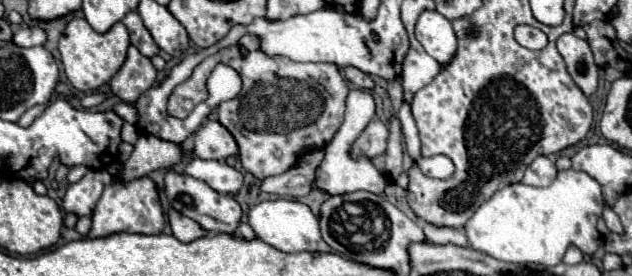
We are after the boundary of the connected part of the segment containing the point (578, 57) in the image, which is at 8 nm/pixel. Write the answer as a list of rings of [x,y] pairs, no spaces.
[[[565,33],[557,39],[557,49],[567,63],[567,71],[577,83],[577,87],[591,97],[599,85],[599,67],[593,61],[593,53],[587,41],[579,39],[575,33]]]

